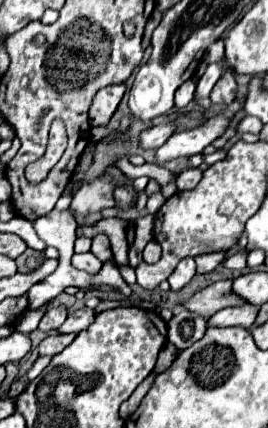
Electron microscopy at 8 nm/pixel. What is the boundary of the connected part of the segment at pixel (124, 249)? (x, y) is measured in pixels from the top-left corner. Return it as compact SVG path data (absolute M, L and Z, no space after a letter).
M108 218L108 220L100 220L94 226L82 226L78 230L78 236L88 236L94 238L96 234L106 234L112 242L112 250L114 250L114 258L120 264L128 264L128 242L126 242L126 220L120 218Z

